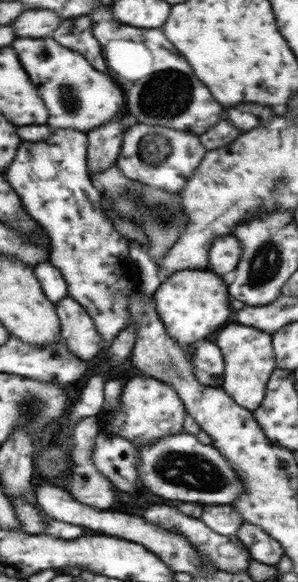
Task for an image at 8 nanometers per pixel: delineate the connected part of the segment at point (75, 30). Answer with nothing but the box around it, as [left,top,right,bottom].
[53,16,110,74]

